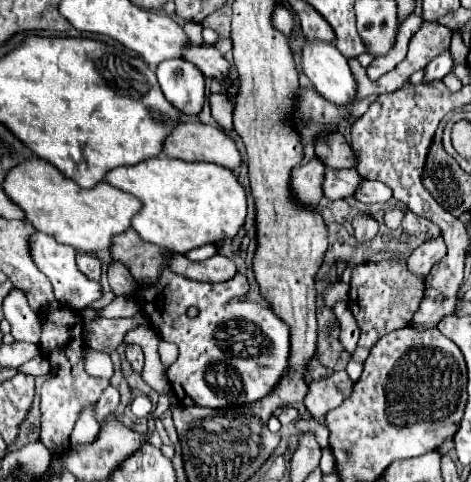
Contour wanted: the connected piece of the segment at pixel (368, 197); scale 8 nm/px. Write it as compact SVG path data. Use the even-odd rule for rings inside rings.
M364 181L354 197L362 203L386 203L392 199L392 189L380 181Z

